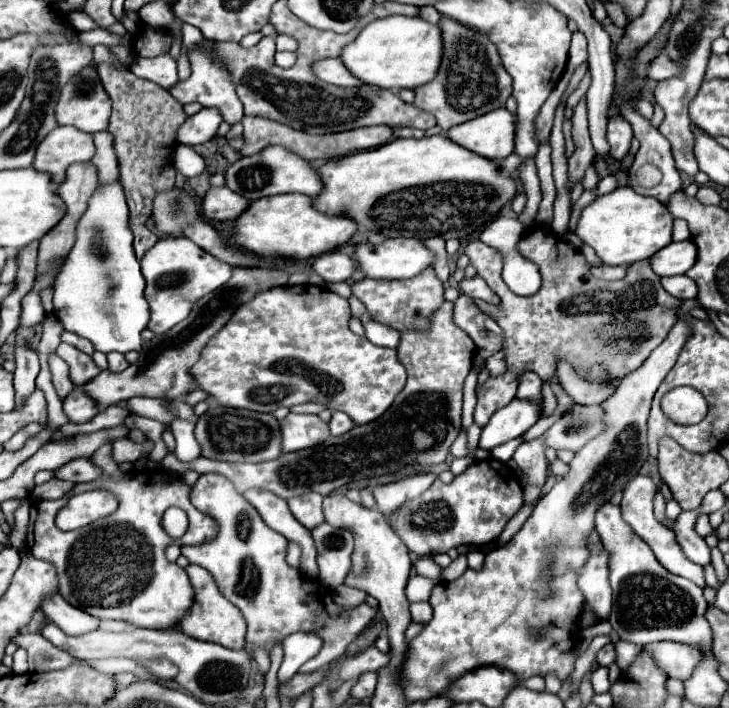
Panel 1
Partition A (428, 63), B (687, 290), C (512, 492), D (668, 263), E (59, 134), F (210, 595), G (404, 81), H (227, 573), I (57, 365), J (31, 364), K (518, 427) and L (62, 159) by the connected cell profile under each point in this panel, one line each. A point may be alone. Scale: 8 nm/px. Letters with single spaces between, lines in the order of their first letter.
A G
B
C
D
E L
F
H
I
J
K

